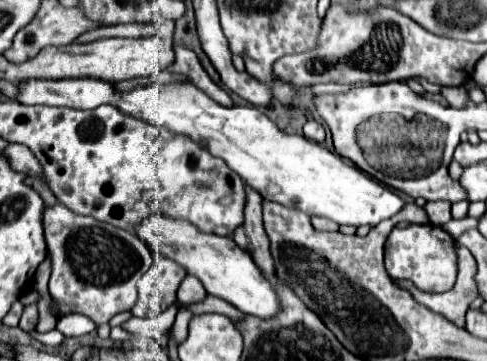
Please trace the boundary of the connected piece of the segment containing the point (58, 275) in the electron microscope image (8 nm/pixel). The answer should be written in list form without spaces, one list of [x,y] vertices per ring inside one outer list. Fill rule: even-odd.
[[[63,204],[43,208],[43,230],[45,230],[51,268],[53,268],[51,280],[49,280],[49,294],[57,308],[55,316],[83,314],[97,324],[99,337],[109,338],[109,320],[119,312],[131,310],[133,304],[137,302],[135,284],[149,270],[149,266],[153,262],[151,250],[133,232],[127,232],[127,230],[121,230],[107,222],[95,220],[93,216],[79,216],[79,214],[71,212],[69,208],[63,208]]]

